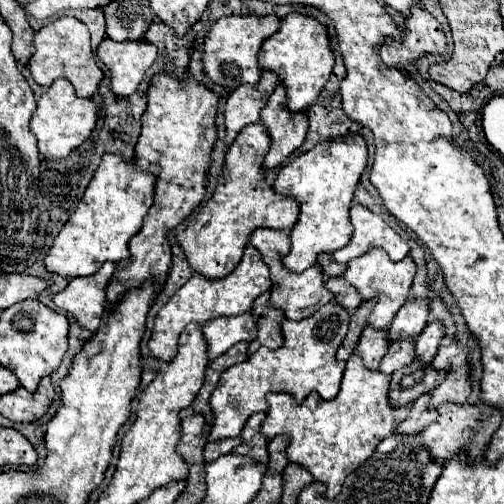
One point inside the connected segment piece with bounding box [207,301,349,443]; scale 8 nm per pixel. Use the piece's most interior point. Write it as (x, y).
(306, 362)

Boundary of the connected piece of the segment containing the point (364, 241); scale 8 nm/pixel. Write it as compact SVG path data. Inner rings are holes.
M363 205L351 207L351 223L353 223L351 241L343 249L333 253L333 261L349 263L349 259L365 255L365 251L371 251L375 247L385 249L393 261L401 261L407 257L409 253L407 241L401 239L379 215L371 213Z

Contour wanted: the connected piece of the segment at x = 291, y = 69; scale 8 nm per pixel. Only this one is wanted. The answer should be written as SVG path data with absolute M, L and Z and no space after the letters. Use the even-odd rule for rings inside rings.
M287 15L281 21L281 27L275 35L271 35L259 51L259 67L263 71L275 71L287 91L287 105L291 113L307 111L319 97L325 87L331 71L333 71L333 51L329 47L325 27L307 15Z

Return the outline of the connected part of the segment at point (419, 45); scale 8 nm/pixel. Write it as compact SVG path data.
M413 5L411 15L405 19L405 25L401 29L401 41L385 39L379 47L379 53L385 65L397 69L405 69L409 63L427 53L445 55L447 41L443 27L429 11Z

